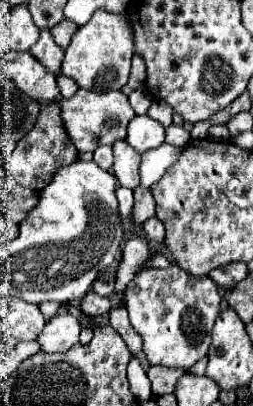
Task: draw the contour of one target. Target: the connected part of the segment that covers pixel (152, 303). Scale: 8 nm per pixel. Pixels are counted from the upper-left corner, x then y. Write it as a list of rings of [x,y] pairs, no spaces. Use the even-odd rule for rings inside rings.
[[[170,265],[168,269],[142,269],[124,291],[124,307],[132,327],[144,341],[148,363],[182,371],[188,371],[208,355],[210,331],[220,313],[220,303],[220,289],[210,277],[194,277],[178,265]]]

